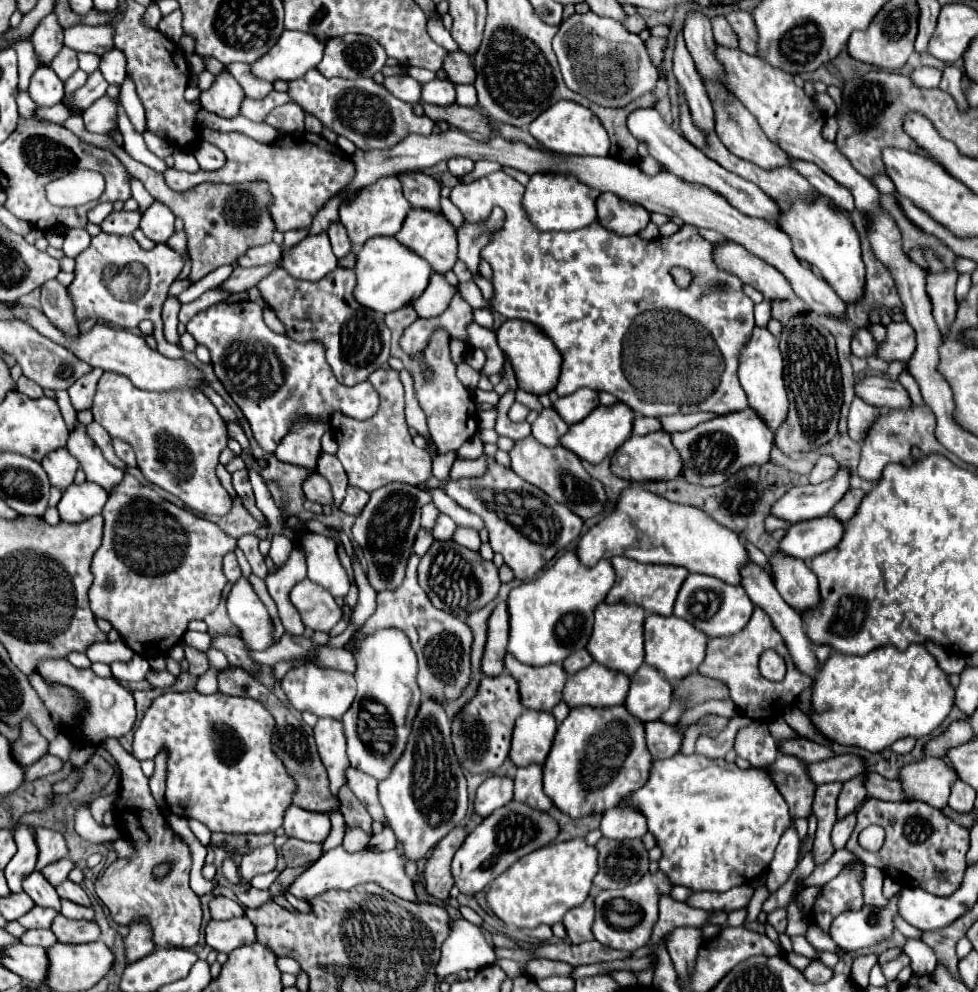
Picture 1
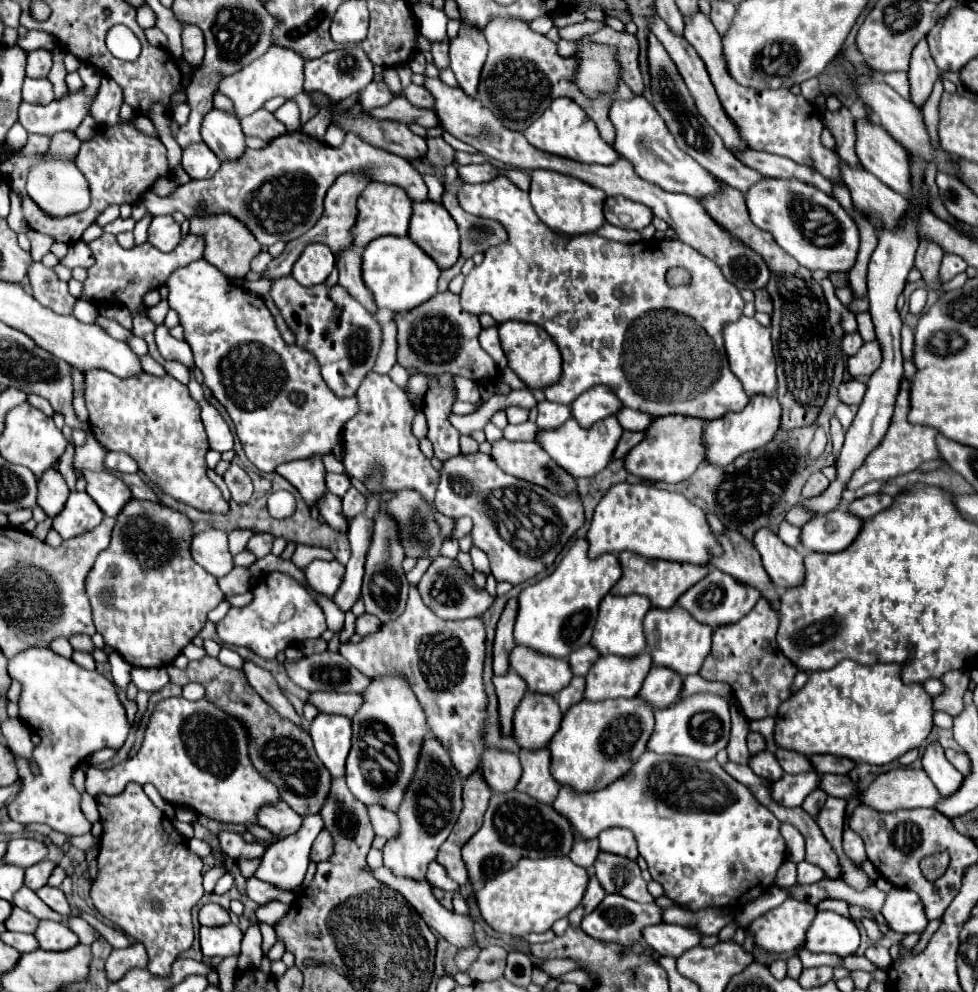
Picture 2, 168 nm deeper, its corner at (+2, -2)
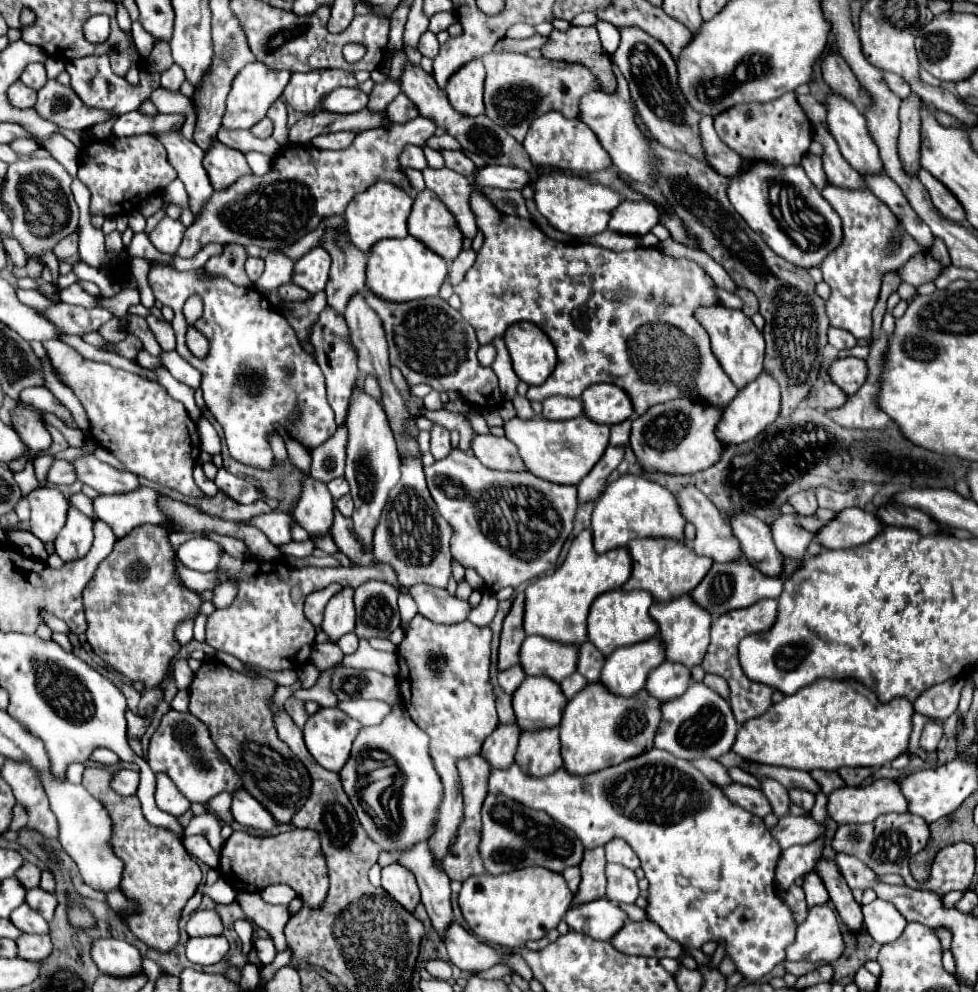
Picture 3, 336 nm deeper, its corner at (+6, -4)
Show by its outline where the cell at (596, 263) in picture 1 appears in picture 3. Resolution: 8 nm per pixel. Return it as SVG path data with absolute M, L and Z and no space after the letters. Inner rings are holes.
M472 189L470 207L484 235L484 245L462 283L454 287L462 301L462 317L472 323L482 345L502 335L516 321L530 321L550 337L558 353L558 365L548 381L528 389L526 397L530 401L544 401L552 395L578 399L594 383L612 383L628 393L638 417L654 405L680 397L724 409L738 395L738 389L732 387L712 355L708 333L694 319L696 307L720 303L714 279L696 261L670 257L658 247L616 253L598 245L560 243L544 235L534 221L504 215L480 189Z

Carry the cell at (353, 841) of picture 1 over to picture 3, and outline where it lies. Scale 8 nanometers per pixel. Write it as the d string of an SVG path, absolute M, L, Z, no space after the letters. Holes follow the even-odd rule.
M292 829L276 837L252 837L244 831L234 831L222 847L220 873L238 891L248 893L258 893L274 883L286 883L310 907L318 907L328 891L326 861L320 849L318 833L312 829Z

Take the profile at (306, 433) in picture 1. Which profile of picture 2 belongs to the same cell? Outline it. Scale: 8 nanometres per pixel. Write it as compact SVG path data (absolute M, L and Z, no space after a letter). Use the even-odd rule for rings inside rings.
M314 455L312 459L296 459L296 461L288 461L284 465L280 465L276 469L276 473L280 473L286 481L290 481L296 491L302 495L304 503L312 509L316 507L316 503L320 501L320 497L328 491L326 489L326 469L320 461L320 455Z

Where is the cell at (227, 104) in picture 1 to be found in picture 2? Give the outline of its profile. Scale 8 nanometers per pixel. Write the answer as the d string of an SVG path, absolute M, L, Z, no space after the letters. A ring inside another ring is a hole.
M212 109L202 123L202 141L212 149L212 153L220 161L236 161L244 155L246 143L244 133L236 117L228 117L228 113L220 113L220 109Z

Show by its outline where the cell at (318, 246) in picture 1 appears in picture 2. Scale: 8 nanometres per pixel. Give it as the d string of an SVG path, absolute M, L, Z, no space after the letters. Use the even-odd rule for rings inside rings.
M312 243L302 251L298 261L294 263L292 277L304 287L312 287L324 283L332 269L334 269L332 251L326 245Z

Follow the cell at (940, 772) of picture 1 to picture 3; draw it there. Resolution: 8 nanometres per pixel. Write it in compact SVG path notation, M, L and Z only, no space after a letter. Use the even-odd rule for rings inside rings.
M876 779L870 785L864 787L842 787L828 795L828 815L844 825L844 823L874 823L880 815L886 813L906 813L908 811L908 799L904 799L904 793L900 791L898 781L894 779Z

